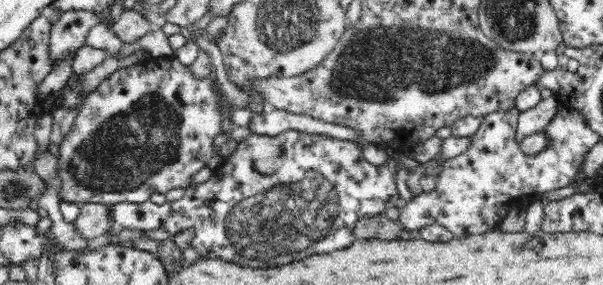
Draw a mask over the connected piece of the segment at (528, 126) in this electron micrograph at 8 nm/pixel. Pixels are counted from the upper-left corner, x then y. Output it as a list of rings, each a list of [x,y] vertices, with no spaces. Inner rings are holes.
[[[552,97],[542,99],[539,104],[533,108],[519,114],[517,134],[515,141],[521,145],[521,142],[531,134],[542,132],[547,129],[549,122],[559,114],[559,109],[563,107],[559,99]]]

